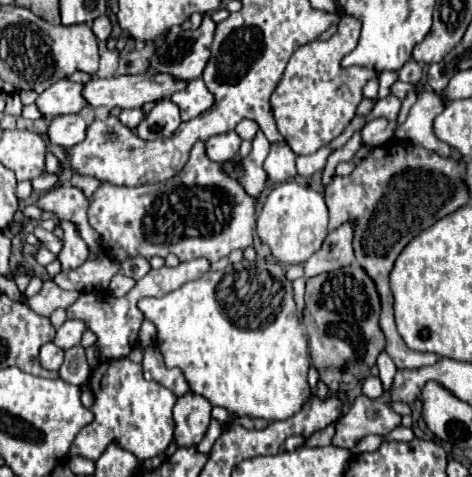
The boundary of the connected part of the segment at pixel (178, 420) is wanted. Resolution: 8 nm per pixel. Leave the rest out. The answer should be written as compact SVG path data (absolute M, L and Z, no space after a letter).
M186 392L186 396L180 396L174 406L174 442L178 446L196 446L212 420L210 416L212 404L194 392Z

